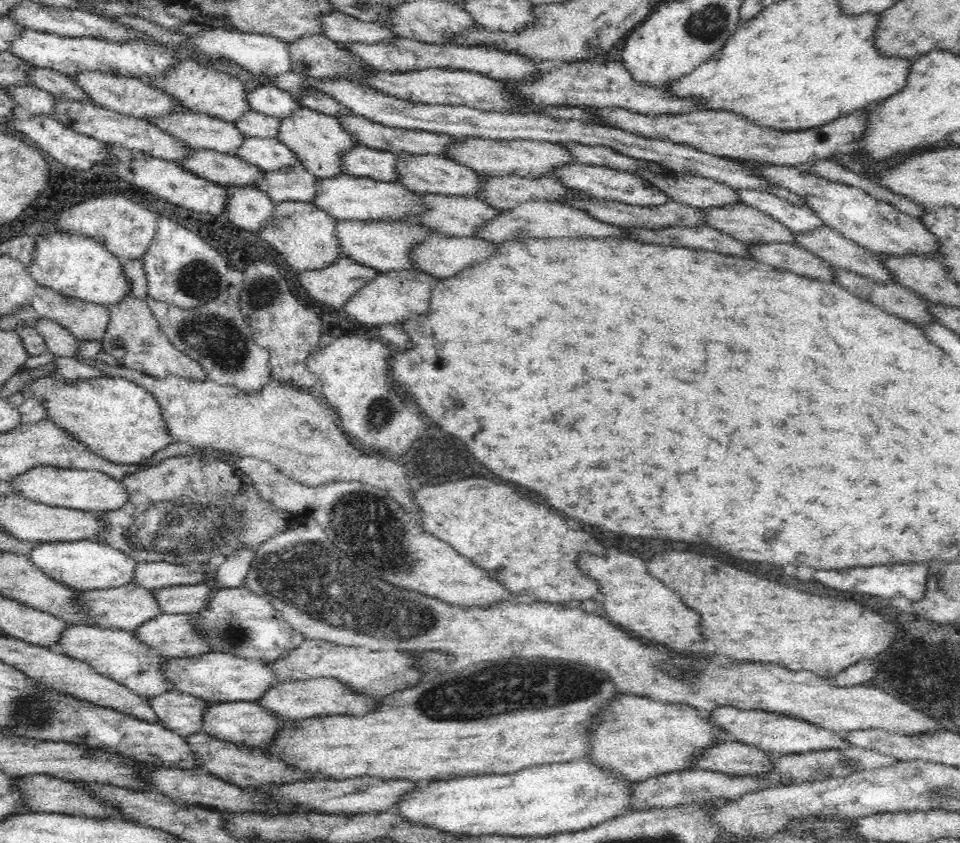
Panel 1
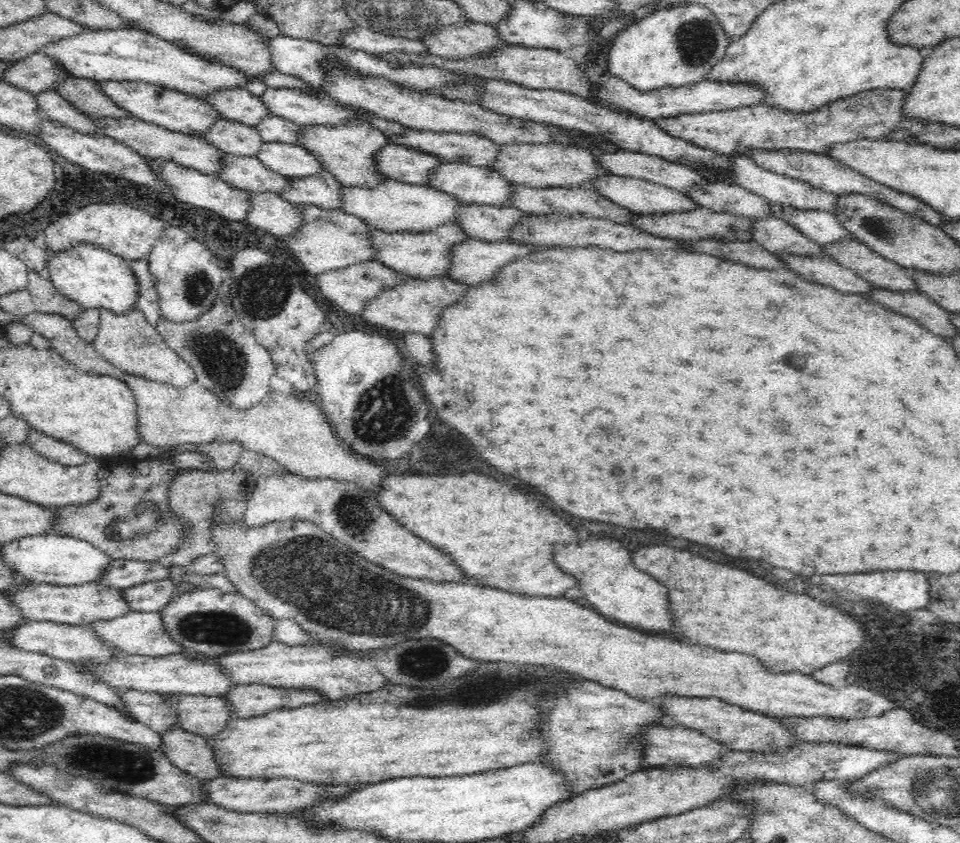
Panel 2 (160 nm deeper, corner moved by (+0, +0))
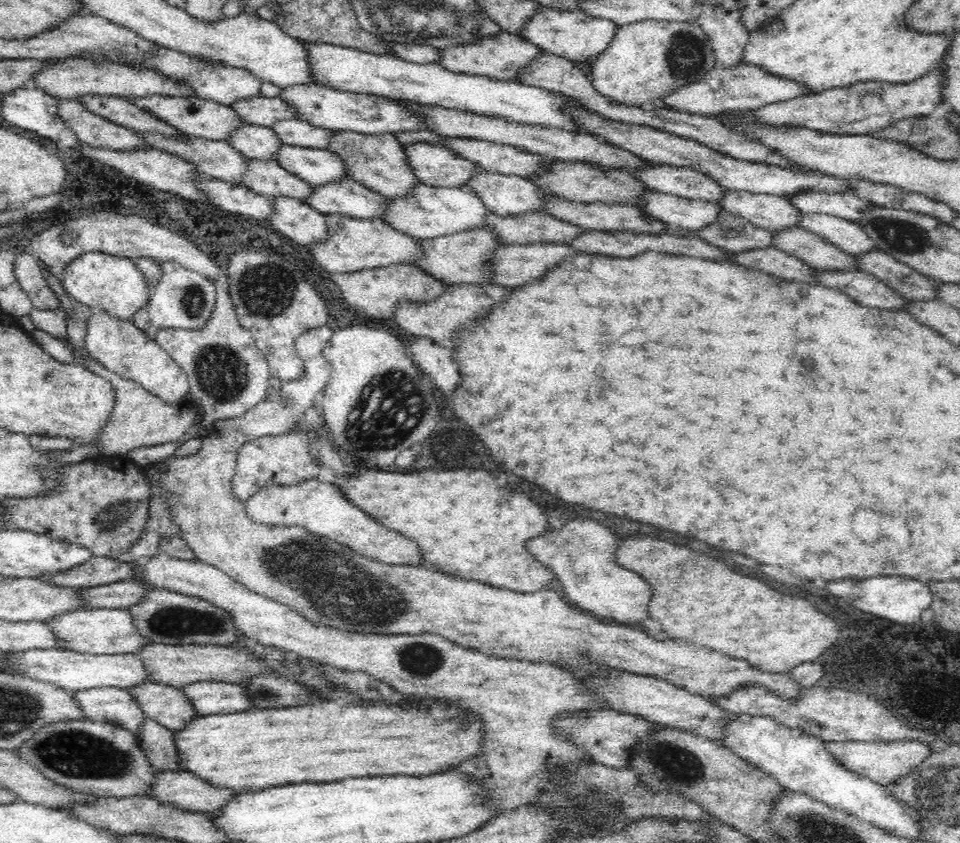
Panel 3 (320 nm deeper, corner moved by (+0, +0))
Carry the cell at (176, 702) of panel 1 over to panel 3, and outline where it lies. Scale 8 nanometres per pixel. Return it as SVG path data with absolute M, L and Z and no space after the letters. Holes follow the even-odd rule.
M104 687L80 690L74 693L76 693L76 699L80 701L80 707L86 711L88 720L96 722L108 721L131 730L136 735L142 730L142 726L146 724L146 720L151 719L147 718L142 703L140 703L128 689Z

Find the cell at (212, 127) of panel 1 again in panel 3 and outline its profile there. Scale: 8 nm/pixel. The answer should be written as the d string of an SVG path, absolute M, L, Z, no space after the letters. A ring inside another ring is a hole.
M244 122L232 129L225 141L247 160L272 159L273 154L282 146L277 134L270 127Z

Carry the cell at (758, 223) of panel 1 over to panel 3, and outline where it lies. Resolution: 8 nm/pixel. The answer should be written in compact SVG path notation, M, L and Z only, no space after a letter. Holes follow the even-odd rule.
M796 225L774 231L771 246L796 257L812 269L857 268L856 255L848 254L823 238Z

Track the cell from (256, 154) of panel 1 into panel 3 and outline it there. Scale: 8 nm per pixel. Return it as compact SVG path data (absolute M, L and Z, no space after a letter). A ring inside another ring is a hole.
M282 145L273 159L284 170L313 187L346 177L340 157L326 148L304 148Z

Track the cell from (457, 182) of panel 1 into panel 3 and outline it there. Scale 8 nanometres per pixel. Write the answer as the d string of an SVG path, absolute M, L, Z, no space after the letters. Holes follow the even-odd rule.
M477 170L460 186L471 190L482 204L496 215L542 211L541 204L550 193L543 192L520 176Z

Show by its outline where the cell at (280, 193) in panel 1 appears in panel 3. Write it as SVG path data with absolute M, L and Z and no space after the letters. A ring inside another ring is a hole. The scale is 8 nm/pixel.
M344 177L313 187L311 195L302 201L310 208L321 212L321 214L338 213L361 219L375 219L376 217L381 218L383 215L385 200L386 198L381 194L365 188L365 186L349 177Z

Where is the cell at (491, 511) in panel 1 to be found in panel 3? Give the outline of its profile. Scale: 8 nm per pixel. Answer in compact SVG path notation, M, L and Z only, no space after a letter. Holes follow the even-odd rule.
M364 470L360 478L348 476L348 480L338 487L344 495L352 494L346 497L362 506L361 510L368 510L368 514L372 514L378 522L384 522L384 526L392 526L392 530L400 530L402 534L408 534L408 538L420 542L420 546L424 546L427 568L465 581L478 581L521 593L538 592L556 582L554 571L540 564L526 546L532 538L544 536L552 530L548 516L526 496L526 492L516 490L516 494L508 494L508 490L504 490L504 486L496 486L484 470L480 470L480 474L472 470L456 470L456 474L436 474L436 470L426 470L424 474L384 474Z

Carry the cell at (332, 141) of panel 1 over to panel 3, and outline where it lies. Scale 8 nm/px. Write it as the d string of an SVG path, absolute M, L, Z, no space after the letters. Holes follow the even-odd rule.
M341 130L331 132L325 148L340 157L346 177L387 199L403 197L414 185L420 184L408 166L401 146L395 133L362 134Z

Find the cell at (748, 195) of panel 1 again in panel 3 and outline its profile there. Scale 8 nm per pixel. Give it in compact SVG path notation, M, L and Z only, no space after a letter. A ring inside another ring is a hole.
M803 214L799 216L797 226L848 254L858 256L876 249L860 226L845 218L829 214Z

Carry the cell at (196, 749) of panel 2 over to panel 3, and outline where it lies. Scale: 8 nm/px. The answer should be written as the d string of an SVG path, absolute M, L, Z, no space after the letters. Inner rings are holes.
M147 719L136 736L153 767L160 771L182 771L182 755L172 729L154 719Z

